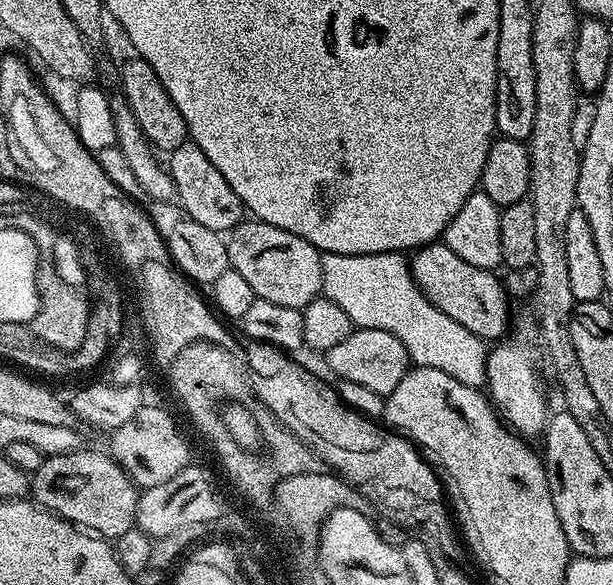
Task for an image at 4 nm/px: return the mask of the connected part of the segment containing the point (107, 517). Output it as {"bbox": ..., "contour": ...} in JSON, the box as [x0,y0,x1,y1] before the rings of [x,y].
{"bbox":[30,448,140,540],"contour":[[[80,448],[69,452],[68,454],[53,454],[47,457],[45,464],[41,464],[41,468],[37,468],[37,472],[31,475],[31,492],[30,497],[34,499],[38,505],[42,506],[44,510],[49,510],[59,518],[63,518],[66,522],[73,522],[76,526],[88,531],[94,532],[96,535],[102,536],[108,540],[114,540],[120,538],[125,532],[129,532],[135,526],[135,509],[139,503],[140,491],[137,489],[134,482],[131,481],[126,470],[122,470],[110,453],[104,452],[103,454],[99,450],[86,450],[86,448]]]}

